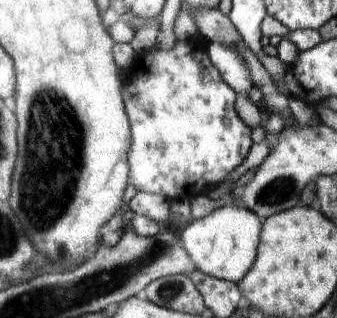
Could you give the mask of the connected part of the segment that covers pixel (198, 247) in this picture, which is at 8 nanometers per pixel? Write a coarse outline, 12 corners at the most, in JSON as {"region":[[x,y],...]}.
{"region":[[223,205],[179,234],[196,270],[236,284],[263,225]]}

